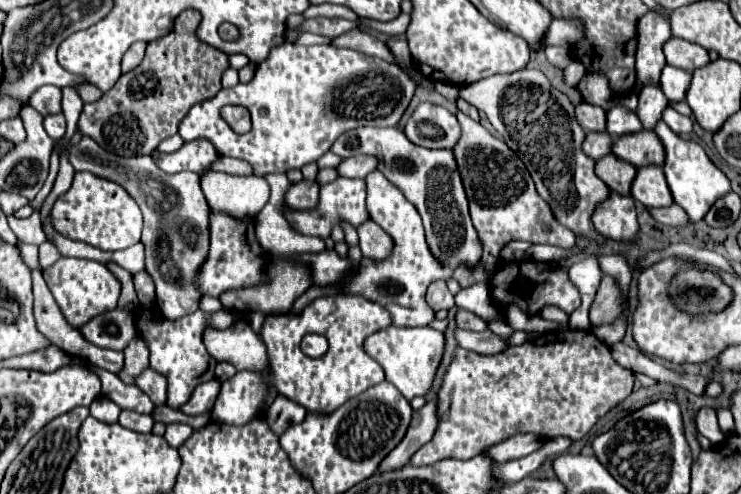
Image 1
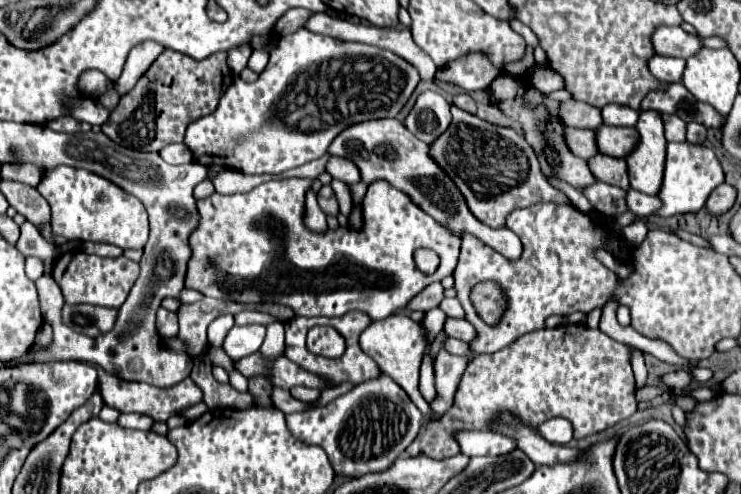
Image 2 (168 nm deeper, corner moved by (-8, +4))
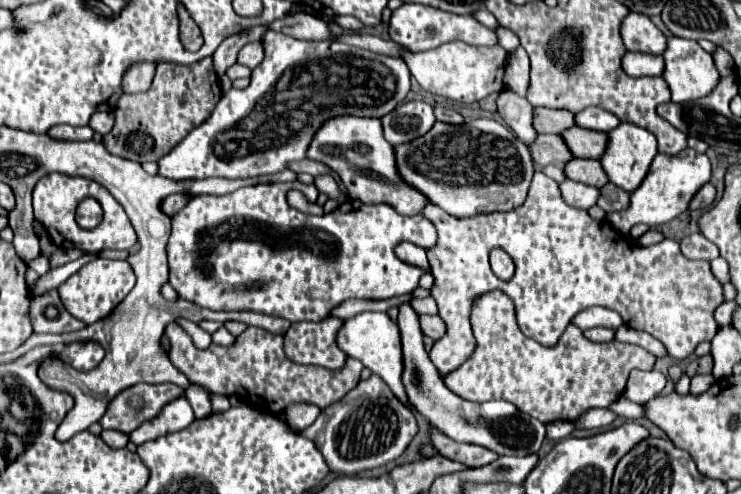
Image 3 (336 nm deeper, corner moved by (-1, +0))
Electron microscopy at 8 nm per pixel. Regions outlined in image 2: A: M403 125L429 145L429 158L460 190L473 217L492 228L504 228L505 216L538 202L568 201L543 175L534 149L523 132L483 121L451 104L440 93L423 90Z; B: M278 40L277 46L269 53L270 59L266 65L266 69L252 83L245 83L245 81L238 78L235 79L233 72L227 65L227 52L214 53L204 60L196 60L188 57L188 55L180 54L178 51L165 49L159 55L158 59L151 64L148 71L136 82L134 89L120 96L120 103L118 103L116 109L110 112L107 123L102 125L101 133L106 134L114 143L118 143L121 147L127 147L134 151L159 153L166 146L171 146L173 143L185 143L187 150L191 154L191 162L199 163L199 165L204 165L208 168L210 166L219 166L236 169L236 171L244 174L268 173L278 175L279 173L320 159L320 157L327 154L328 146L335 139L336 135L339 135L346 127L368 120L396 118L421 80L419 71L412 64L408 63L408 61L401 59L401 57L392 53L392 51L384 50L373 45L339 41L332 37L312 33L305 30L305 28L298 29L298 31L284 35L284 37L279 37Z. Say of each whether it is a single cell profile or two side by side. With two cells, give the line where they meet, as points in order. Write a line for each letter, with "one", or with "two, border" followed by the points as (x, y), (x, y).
A: two, border (451, 104), (451, 121), (429, 146)
B: two, border (234, 78), (220, 95), (214, 110), (196, 119), (186, 128), (183, 142)

